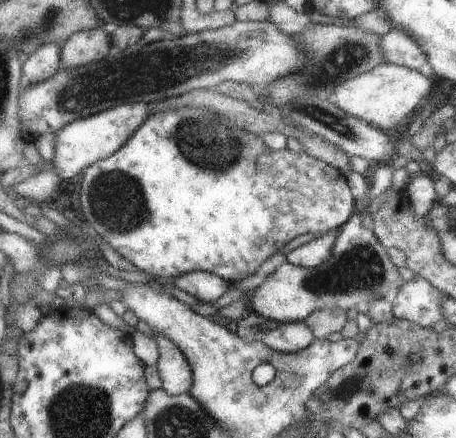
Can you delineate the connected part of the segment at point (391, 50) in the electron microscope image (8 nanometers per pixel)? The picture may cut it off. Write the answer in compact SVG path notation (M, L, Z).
M391 28L385 35L380 35L380 50L384 63L419 70L427 60L422 47L410 35Z

